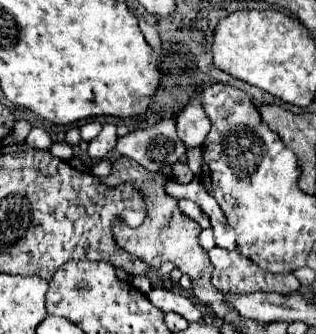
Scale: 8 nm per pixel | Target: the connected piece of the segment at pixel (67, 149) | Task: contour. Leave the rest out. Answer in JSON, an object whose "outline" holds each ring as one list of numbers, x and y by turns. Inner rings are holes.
{"outline":[[55,142,49,151,58,158,69,161,73,157,73,149,66,142]]}

